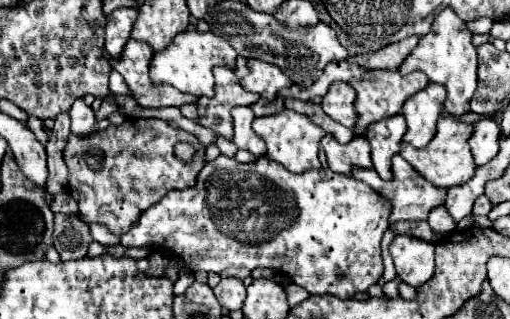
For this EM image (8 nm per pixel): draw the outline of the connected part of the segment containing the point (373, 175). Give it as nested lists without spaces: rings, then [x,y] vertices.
[[[395,155],[395,161],[393,161],[393,179],[389,181],[383,181],[375,169],[355,169],[351,171],[351,175],[367,185],[371,185],[373,191],[377,191],[383,199],[387,199],[387,203],[391,203],[391,217],[389,217],[389,223],[395,223],[399,219],[409,219],[409,221],[421,221],[421,219],[427,219],[429,211],[437,205],[443,205],[445,201],[445,191],[447,189],[441,189],[441,187],[435,187],[431,185],[429,181],[425,181],[421,175],[417,175],[417,171],[401,157],[401,155]]]

